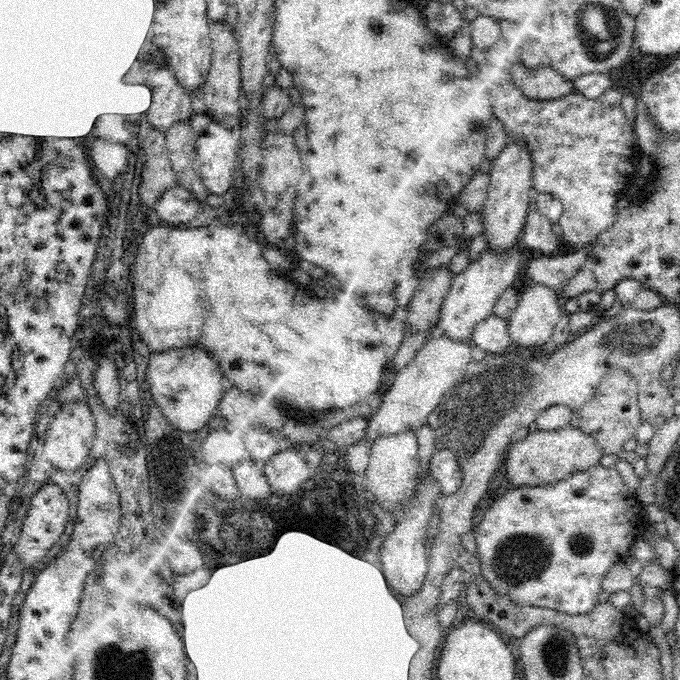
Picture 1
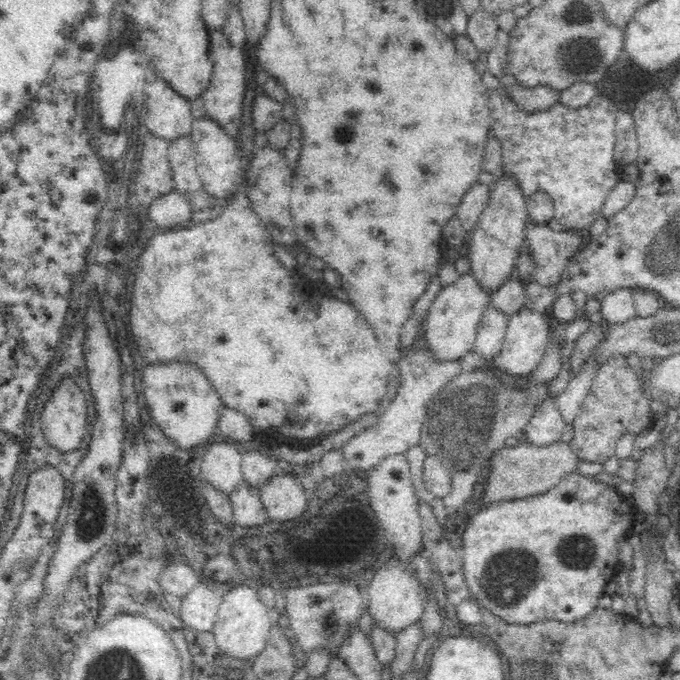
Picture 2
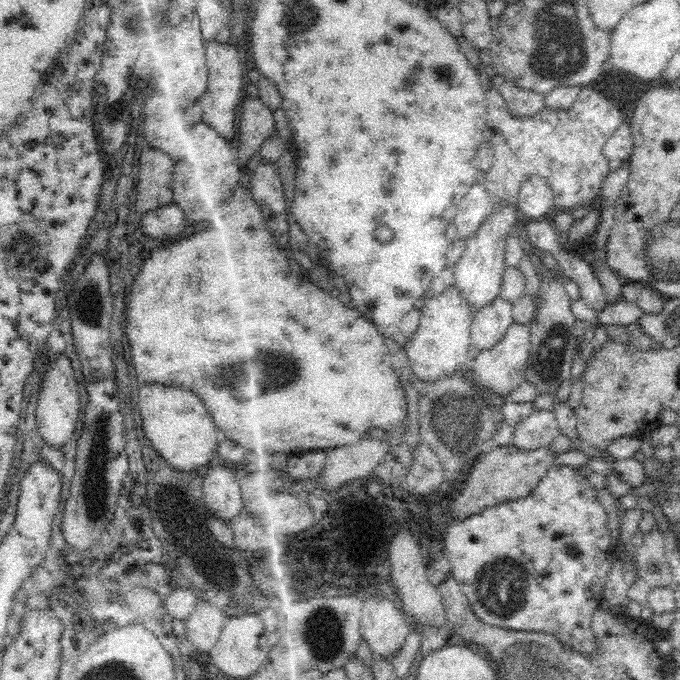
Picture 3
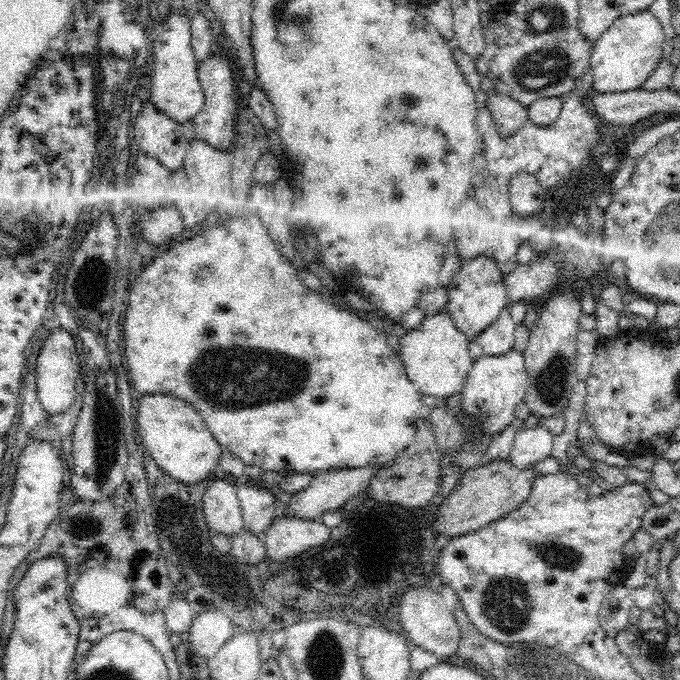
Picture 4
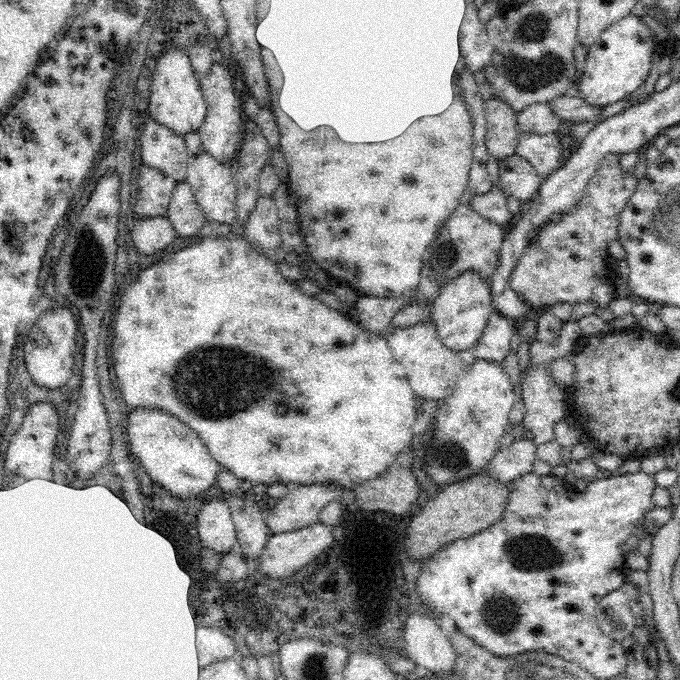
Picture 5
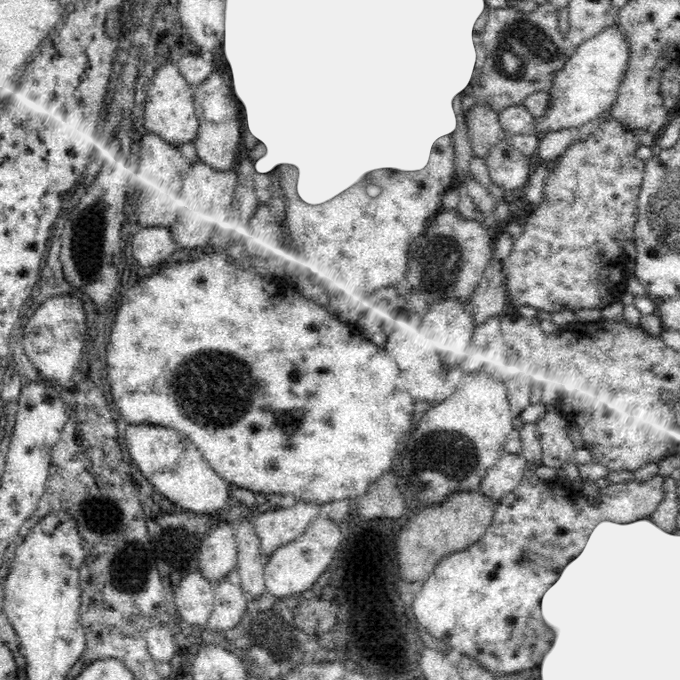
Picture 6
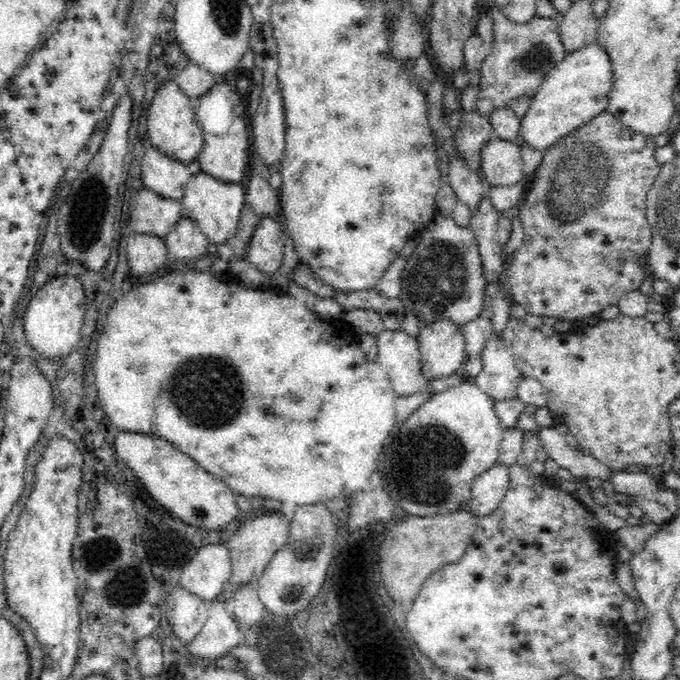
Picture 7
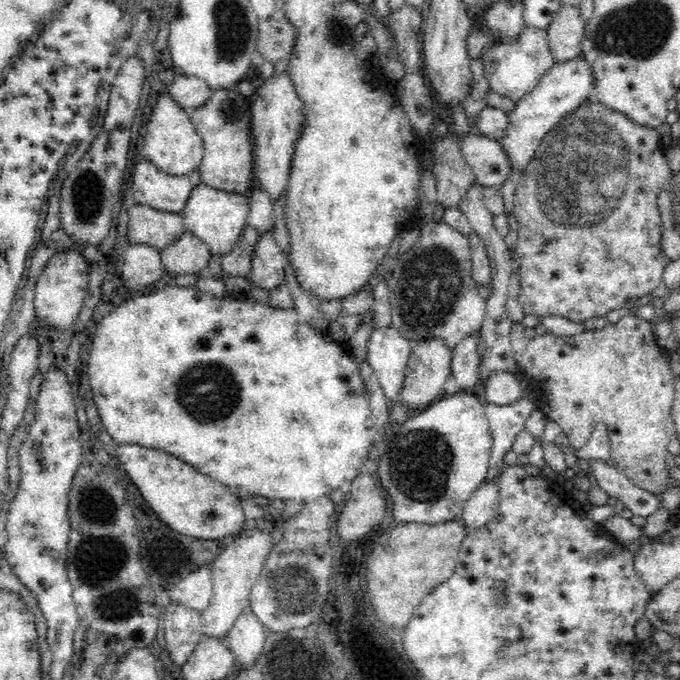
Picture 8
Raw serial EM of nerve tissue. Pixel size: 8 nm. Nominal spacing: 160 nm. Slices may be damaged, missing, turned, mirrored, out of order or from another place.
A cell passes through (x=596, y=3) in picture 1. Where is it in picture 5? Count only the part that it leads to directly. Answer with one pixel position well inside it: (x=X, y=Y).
(x=533, y=60)

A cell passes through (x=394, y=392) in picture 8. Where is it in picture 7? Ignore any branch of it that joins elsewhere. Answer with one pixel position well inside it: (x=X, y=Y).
(x=399, y=356)

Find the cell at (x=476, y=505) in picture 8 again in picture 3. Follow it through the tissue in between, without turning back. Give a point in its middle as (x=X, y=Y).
(x=539, y=430)

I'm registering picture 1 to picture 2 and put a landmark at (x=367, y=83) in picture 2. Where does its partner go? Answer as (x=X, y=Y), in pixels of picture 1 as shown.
(x=365, y=86)

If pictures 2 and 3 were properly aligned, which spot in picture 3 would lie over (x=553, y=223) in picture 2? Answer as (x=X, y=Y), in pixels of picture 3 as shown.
(x=552, y=218)

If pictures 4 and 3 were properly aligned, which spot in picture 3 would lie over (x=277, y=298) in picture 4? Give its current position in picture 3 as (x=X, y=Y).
(x=271, y=293)

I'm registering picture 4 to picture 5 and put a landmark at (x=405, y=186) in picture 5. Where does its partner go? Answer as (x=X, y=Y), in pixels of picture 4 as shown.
(x=400, y=186)

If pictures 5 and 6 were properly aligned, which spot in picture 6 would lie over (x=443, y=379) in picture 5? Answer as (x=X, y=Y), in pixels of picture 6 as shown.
(x=447, y=381)

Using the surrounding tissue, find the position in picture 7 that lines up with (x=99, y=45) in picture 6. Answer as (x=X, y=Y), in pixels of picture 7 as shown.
(x=103, y=47)

